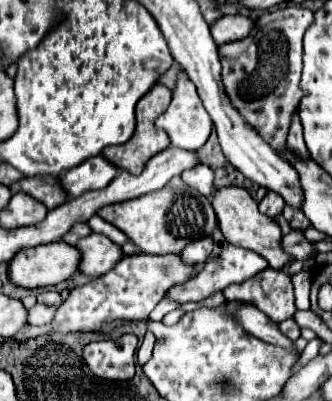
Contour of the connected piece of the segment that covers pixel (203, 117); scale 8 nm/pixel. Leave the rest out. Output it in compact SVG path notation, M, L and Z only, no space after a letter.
M183 69L177 75L173 101L167 111L157 117L155 127L169 135L171 145L187 151L201 149L213 131L211 117L207 115L195 85L187 79Z

